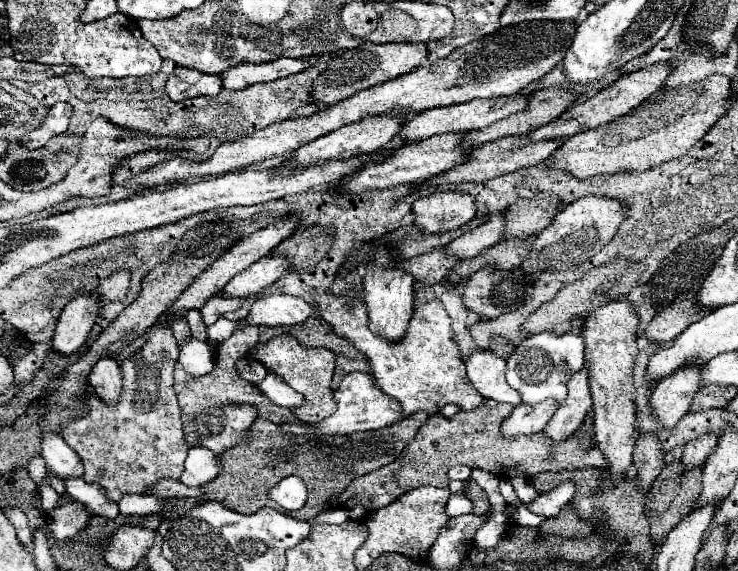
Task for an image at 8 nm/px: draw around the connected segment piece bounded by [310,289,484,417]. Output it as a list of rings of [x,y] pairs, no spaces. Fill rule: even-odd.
[[[310,289],[310,293],[314,303],[320,307],[322,319],[328,321],[340,337],[352,341],[356,349],[368,357],[370,375],[374,377],[376,387],[396,399],[402,405],[406,417],[414,415],[416,411],[428,411],[430,415],[436,415],[448,403],[456,403],[462,411],[468,411],[484,401],[466,375],[466,365],[460,359],[456,335],[450,325],[452,319],[438,299],[414,305],[406,337],[396,343],[386,341],[386,337],[378,337],[378,333],[370,331],[366,303],[356,295],[356,291],[334,295],[332,291]]]

